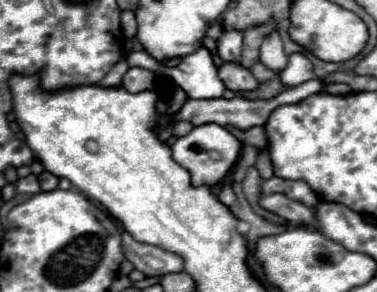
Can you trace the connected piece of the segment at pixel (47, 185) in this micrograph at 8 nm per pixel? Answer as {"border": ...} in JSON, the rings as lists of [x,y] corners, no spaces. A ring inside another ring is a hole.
{"border":[[[42,171],[42,173],[38,175],[38,179],[40,179],[42,191],[54,191],[54,189],[58,187],[58,181],[60,181],[56,175],[52,175],[52,173],[48,173],[48,171]]]}

